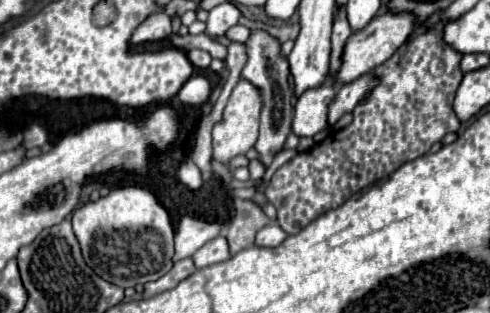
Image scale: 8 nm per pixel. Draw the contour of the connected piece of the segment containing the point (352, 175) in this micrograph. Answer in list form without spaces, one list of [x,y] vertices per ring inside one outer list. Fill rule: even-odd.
[[[446,21],[426,29],[426,27],[416,27],[410,35],[410,39],[382,65],[370,71],[372,77],[378,79],[378,85],[368,91],[368,95],[356,105],[354,121],[344,127],[342,131],[332,131],[322,143],[314,145],[310,151],[298,153],[292,161],[282,165],[270,179],[270,185],[266,187],[266,197],[268,201],[276,207],[278,215],[276,221],[278,225],[288,233],[296,235],[302,231],[308,223],[318,219],[322,213],[340,207],[344,201],[348,201],[354,193],[362,191],[364,187],[386,179],[390,173],[394,173],[400,165],[414,161],[422,157],[436,141],[440,141],[446,133],[456,133],[460,129],[460,121],[456,113],[452,111],[452,101],[454,93],[462,81],[462,71],[458,67],[458,59],[462,55],[454,51],[452,47],[446,47],[442,43],[442,27]],[[440,59],[444,63],[442,75],[432,75],[430,73],[430,61]]]

